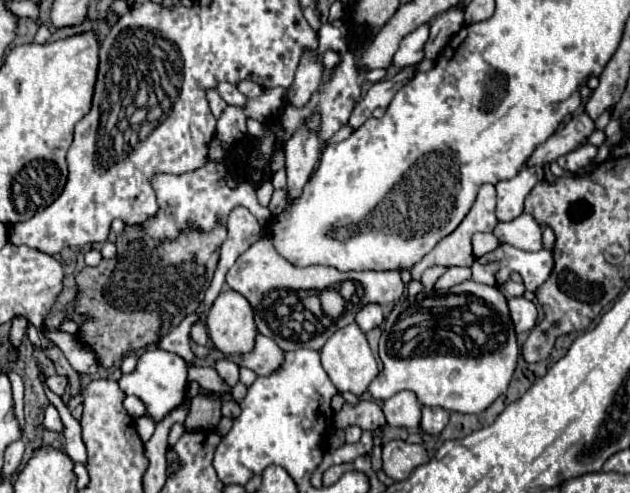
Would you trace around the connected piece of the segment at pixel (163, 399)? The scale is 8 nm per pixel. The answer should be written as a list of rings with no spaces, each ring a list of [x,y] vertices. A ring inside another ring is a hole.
[[[166,350],[144,352],[138,360],[136,370],[132,374],[120,378],[120,388],[126,394],[138,396],[146,404],[148,414],[156,422],[160,422],[168,412],[172,412],[174,408],[178,408],[184,402],[186,386],[188,386],[188,364],[184,362],[182,356],[178,356],[174,352],[166,352]]]

